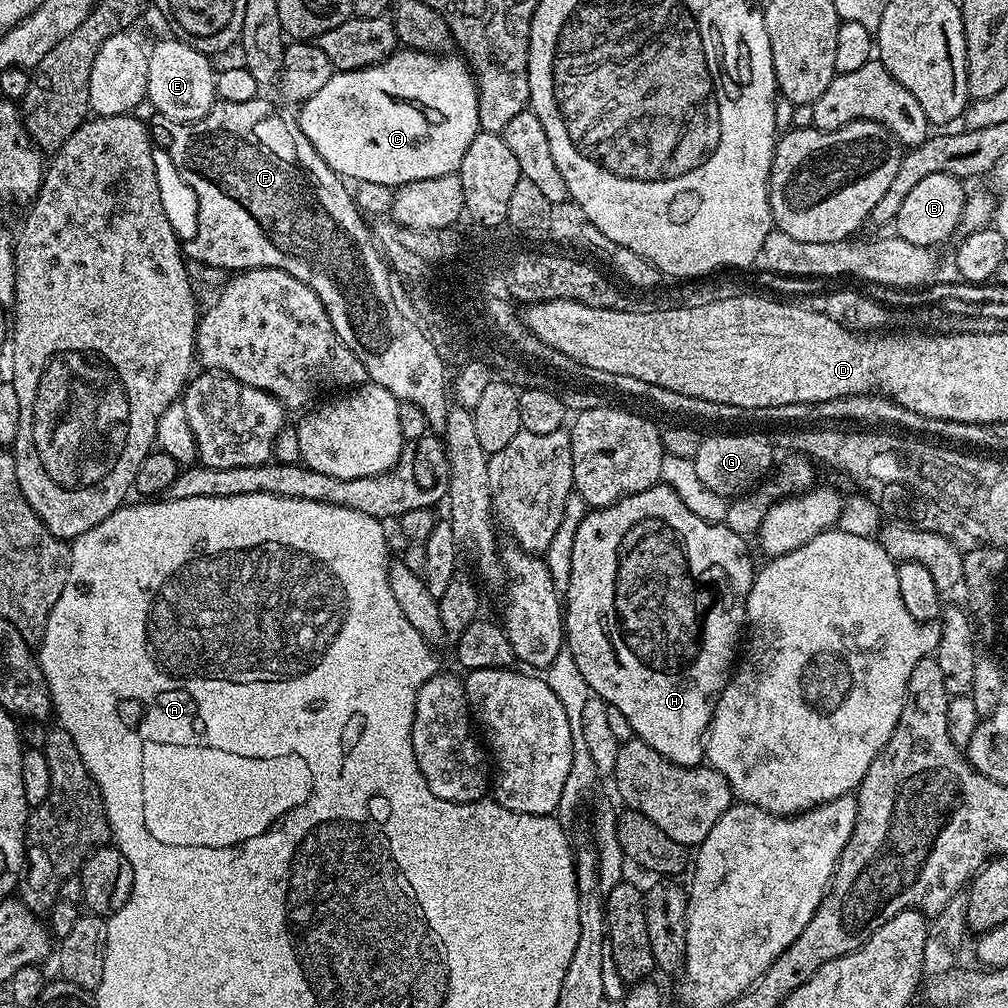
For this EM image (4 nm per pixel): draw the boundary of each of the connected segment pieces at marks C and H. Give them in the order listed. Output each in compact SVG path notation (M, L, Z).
M397 50L382 63L371 64L368 68L353 72L333 71L326 86L303 101L299 108L302 134L306 134L330 170L348 182L381 183L394 190L402 184L453 175L459 169L470 142L474 142L480 131L476 77L456 54Z
M666 483L655 484L650 490L642 490L622 498L605 508L589 511L578 526L578 534L574 536L574 554L570 558L570 582L566 593L564 608L564 639L566 651L578 662L578 670L582 678L586 678L589 689L604 699L608 706L618 706L622 714L626 714L633 733L647 742L658 754L662 754L670 762L687 768L697 767L705 759L704 742L708 727L716 709L722 690L734 671L738 660L738 645L746 628L748 615L746 602L750 594L750 586L754 575L752 556L744 545L745 537L727 527L724 522L711 524L698 514L693 514L678 494Z

